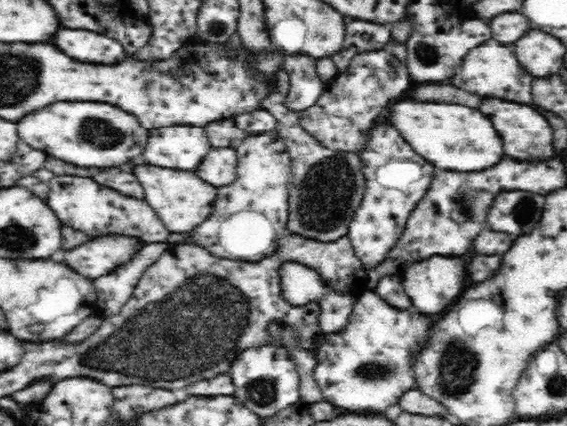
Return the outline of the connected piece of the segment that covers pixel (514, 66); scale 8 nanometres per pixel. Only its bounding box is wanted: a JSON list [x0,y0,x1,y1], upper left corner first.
[452,38,535,105]

